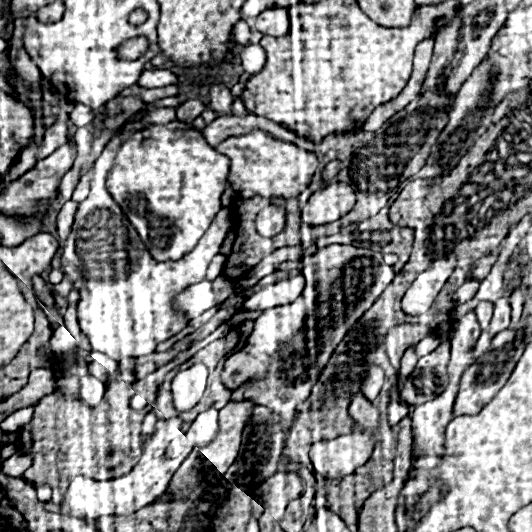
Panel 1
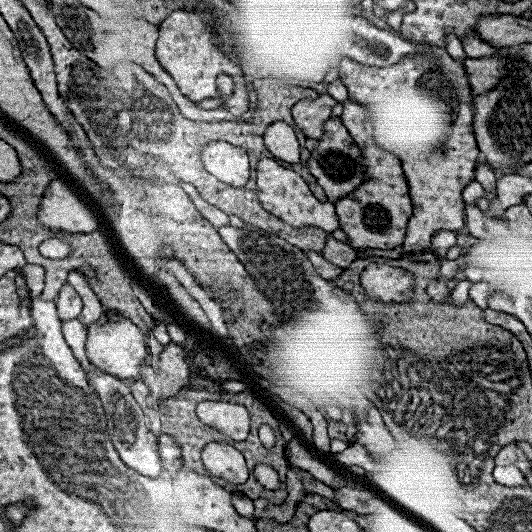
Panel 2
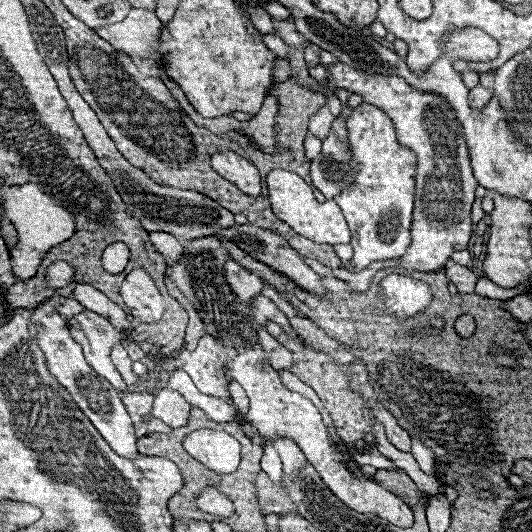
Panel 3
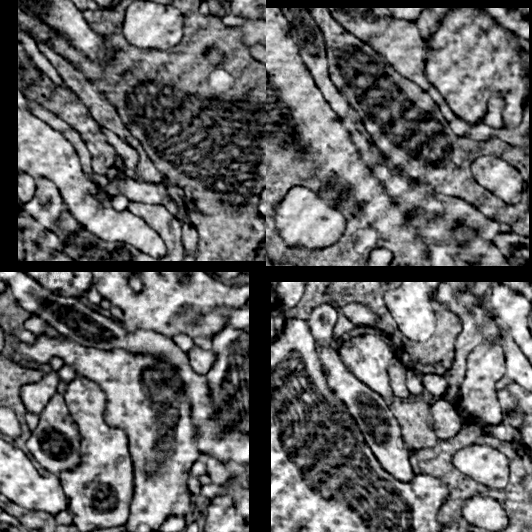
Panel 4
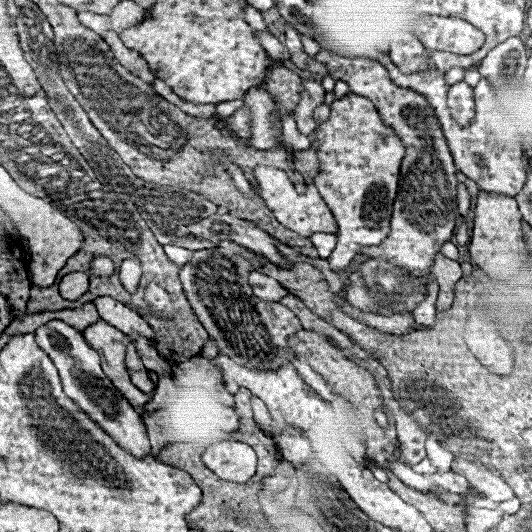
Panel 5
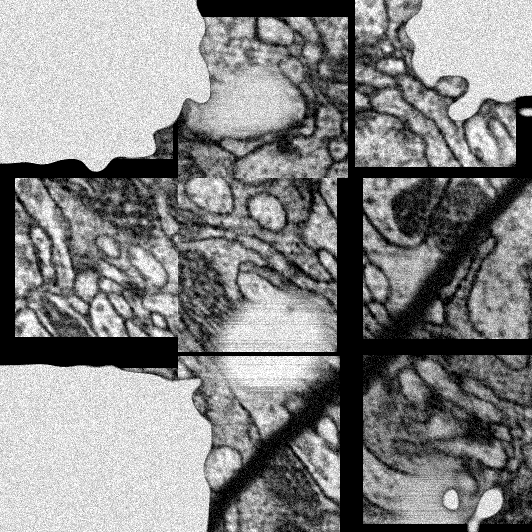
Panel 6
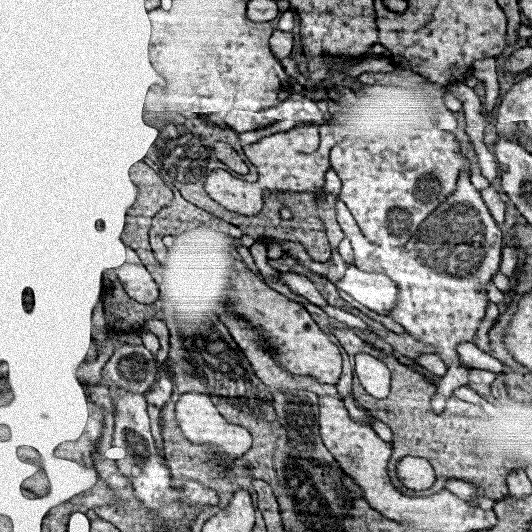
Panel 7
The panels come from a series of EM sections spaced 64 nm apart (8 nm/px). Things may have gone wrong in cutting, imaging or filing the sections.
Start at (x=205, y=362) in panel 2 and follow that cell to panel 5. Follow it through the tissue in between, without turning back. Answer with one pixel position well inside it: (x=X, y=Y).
(x=199, y=371)

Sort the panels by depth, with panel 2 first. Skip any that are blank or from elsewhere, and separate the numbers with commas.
2, 4, 3, 5, 6, 1, 7

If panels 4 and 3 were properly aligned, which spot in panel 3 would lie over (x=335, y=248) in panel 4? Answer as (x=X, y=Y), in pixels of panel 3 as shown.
(x=73, y=241)

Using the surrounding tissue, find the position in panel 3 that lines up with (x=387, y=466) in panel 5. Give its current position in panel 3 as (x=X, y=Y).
(x=371, y=456)

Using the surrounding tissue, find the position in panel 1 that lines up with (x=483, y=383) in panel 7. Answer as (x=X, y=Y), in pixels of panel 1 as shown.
(x=47, y=369)

